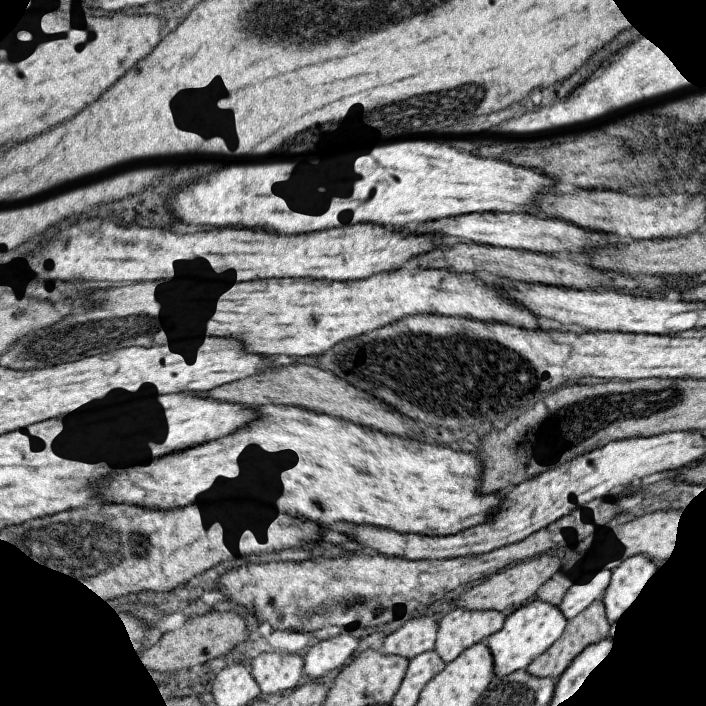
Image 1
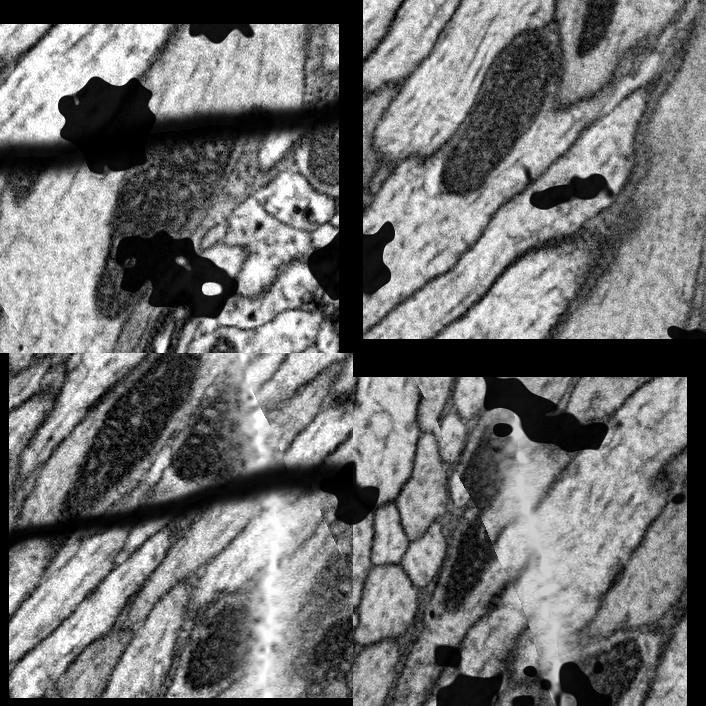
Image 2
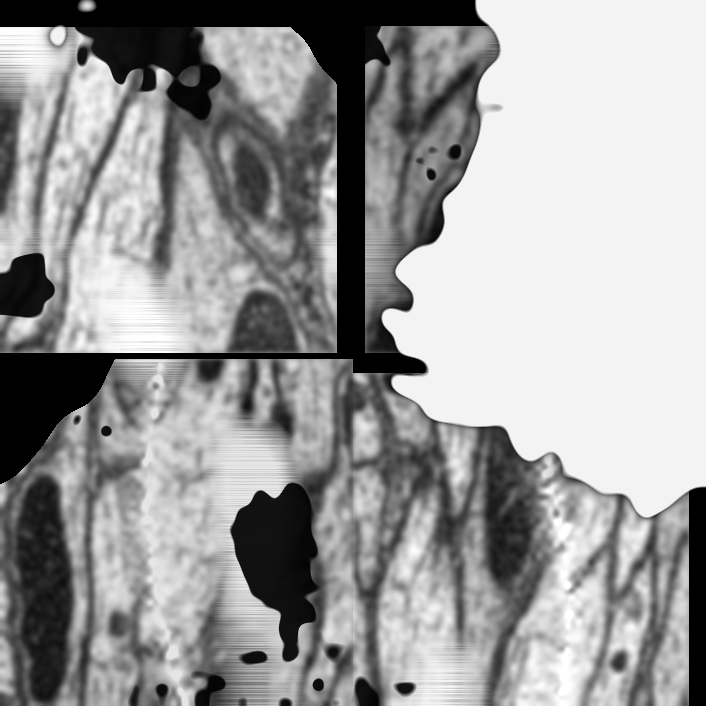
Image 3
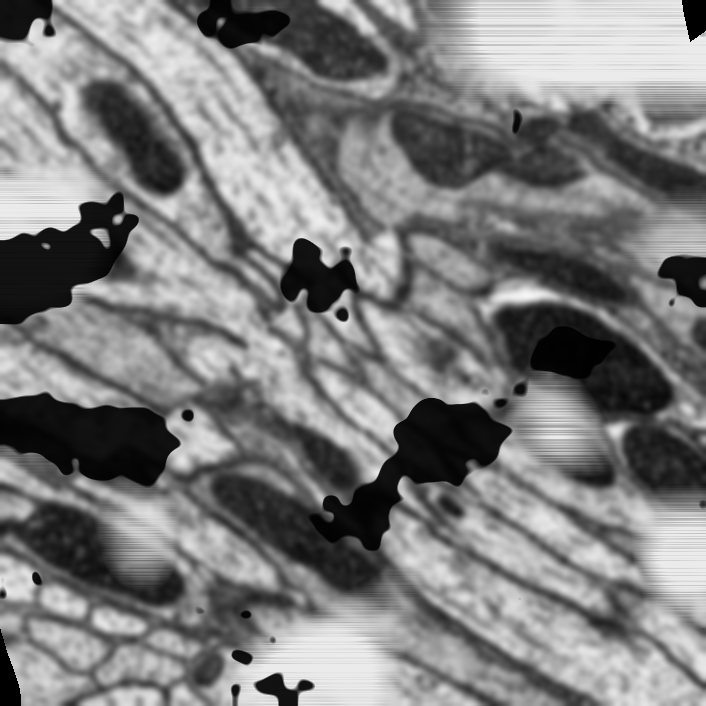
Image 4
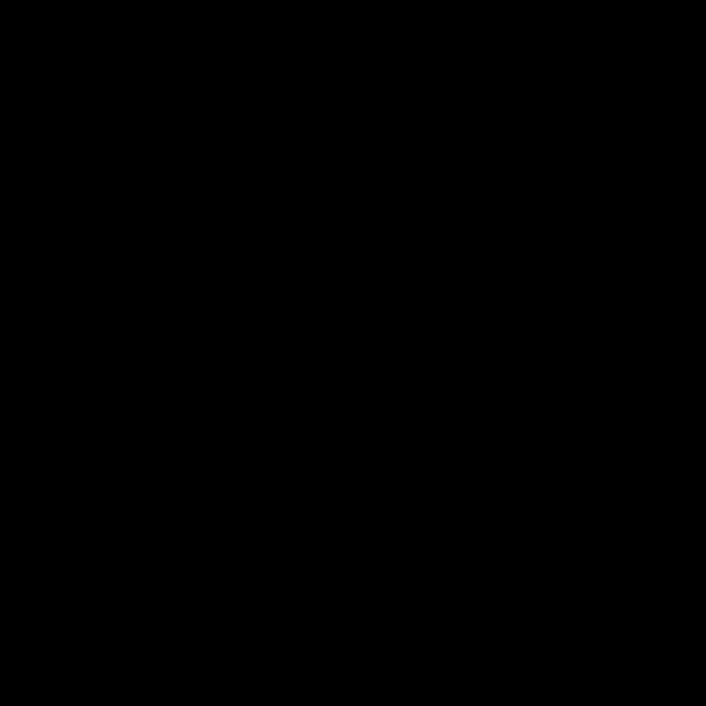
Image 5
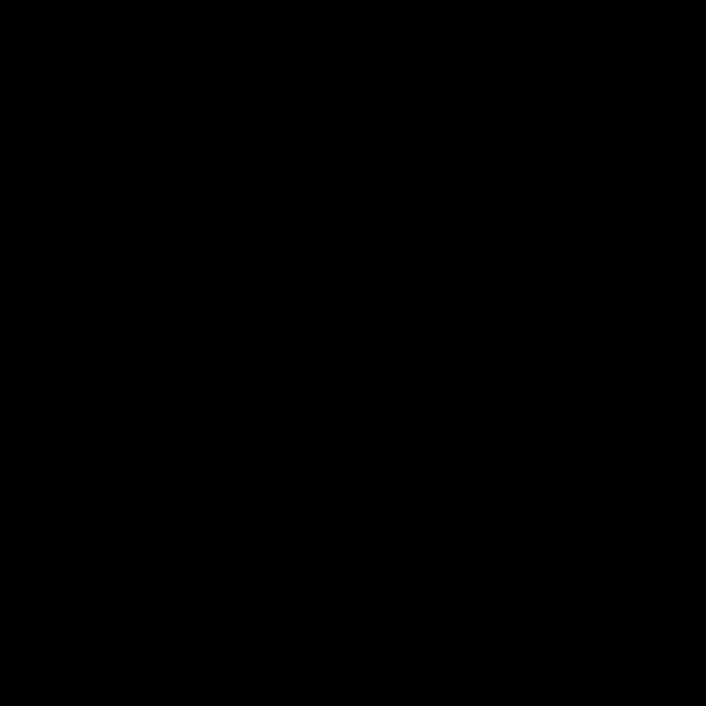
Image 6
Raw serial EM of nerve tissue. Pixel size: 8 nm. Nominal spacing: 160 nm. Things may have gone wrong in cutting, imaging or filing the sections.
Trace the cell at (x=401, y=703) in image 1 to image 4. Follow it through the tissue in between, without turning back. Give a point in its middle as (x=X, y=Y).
(x=180, y=698)

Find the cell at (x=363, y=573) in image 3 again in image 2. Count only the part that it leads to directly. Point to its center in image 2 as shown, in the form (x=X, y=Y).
(x=366, y=690)

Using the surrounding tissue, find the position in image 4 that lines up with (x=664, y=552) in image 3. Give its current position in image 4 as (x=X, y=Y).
(x=512, y=478)

